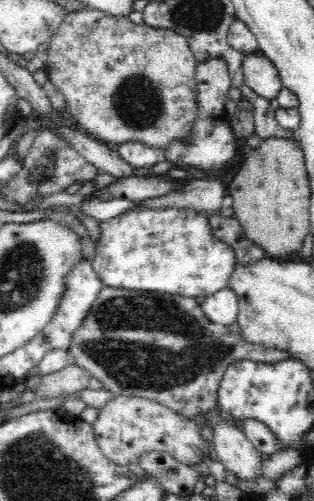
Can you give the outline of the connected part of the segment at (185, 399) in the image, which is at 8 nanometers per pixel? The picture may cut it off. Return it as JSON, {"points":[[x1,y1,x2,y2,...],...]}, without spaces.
{"points":[[106,286,97,293,97,297,95,301,89,305,89,311,85,313,81,325,77,325,77,329,73,331,67,350,71,357,75,357,75,359,79,361,86,372,99,379,99,381,103,383,104,389,111,391,115,396,133,395,135,397,144,397,145,399,156,401,172,409,175,413,181,414,182,417,187,419,194,418,196,415,207,415,208,411,217,409,220,381,223,379,228,367,236,361,249,359,257,363,274,363,289,358,289,353,287,352,281,352,281,350,263,350,263,346,254,346,253,344,247,343,247,341,241,338,238,330,234,327,213,323,205,315,201,304,197,303,195,298,174,296,159,292,129,291,127,289,116,289]]}

